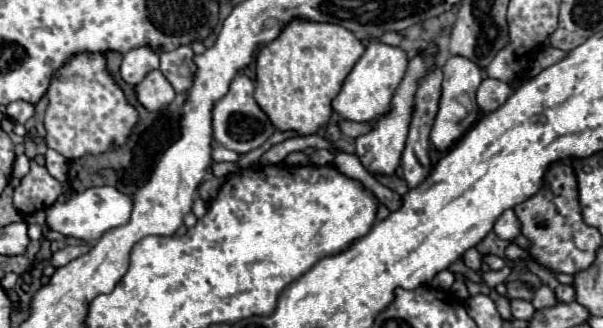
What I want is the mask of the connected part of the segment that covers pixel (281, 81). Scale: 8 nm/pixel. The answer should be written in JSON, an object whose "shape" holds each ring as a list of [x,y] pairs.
{"shape":[[[291,21],[273,43],[257,55],[255,101],[267,113],[277,131],[313,135],[323,129],[331,115],[331,101],[365,47],[341,25],[317,25],[313,21]]]}

